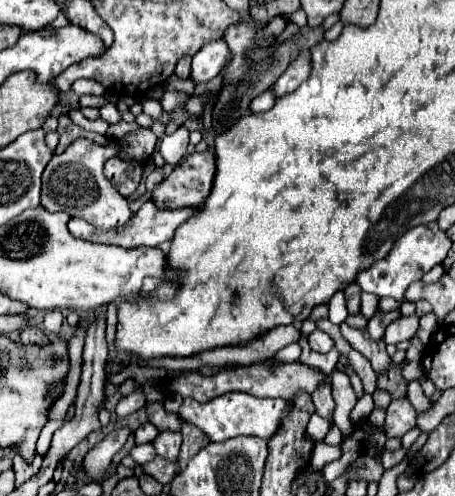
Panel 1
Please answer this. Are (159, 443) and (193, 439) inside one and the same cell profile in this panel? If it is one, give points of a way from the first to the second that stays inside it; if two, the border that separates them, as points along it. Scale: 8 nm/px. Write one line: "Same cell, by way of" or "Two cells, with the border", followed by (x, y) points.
Two cells, with the border (177, 463), (177, 461), (179, 460), (179, 451), (183, 440), (181, 431)

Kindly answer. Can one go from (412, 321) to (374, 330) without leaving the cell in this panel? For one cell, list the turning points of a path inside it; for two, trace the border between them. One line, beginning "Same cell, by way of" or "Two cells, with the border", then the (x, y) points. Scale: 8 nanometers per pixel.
Two cells, with the border (383, 340), (386, 328), (392, 322), (394, 322), (394, 320), (400, 318), (401, 315)

